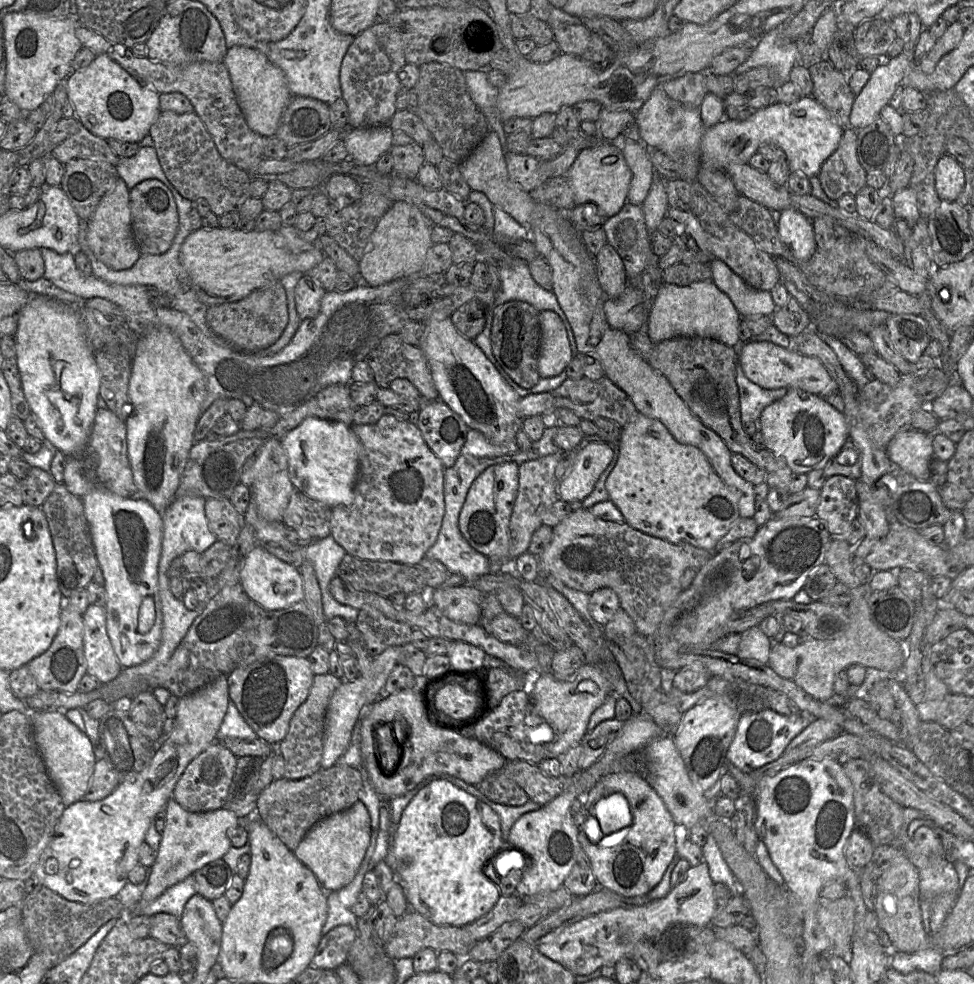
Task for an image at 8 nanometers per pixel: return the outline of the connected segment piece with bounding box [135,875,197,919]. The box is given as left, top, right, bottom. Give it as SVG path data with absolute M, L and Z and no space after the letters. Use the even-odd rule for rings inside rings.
M193 875L166 889L159 897L148 904L141 905L135 915L152 916L169 913L181 919L187 901L197 894Z

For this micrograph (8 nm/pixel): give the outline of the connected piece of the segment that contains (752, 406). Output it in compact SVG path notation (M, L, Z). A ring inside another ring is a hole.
M739 340L733 348L737 355L735 380L739 394L740 417L742 424L745 424L758 420L763 409L776 400L781 399L787 393L788 389L763 389L747 379L738 365L738 356L743 345L744 343Z

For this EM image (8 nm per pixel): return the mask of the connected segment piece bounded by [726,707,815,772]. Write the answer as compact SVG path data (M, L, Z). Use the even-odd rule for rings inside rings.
M770 707L756 713L745 713L739 717L735 735L726 753L726 763L731 763L744 772L751 772L769 764L779 758L791 740L814 719L807 711L789 716Z

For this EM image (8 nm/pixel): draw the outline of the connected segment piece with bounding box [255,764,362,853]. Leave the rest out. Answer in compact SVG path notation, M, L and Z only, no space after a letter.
M335 764L303 779L273 780L260 793L255 815L294 853L304 836L316 823L349 809L359 801L361 788L362 778L357 769Z

